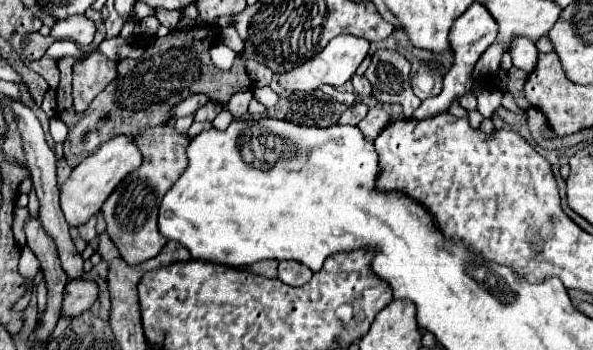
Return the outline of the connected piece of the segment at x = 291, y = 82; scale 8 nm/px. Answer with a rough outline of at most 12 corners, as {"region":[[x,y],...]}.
{"region":[[334,37],[324,51],[286,73],[286,91],[340,87],[356,73],[370,43]]}

